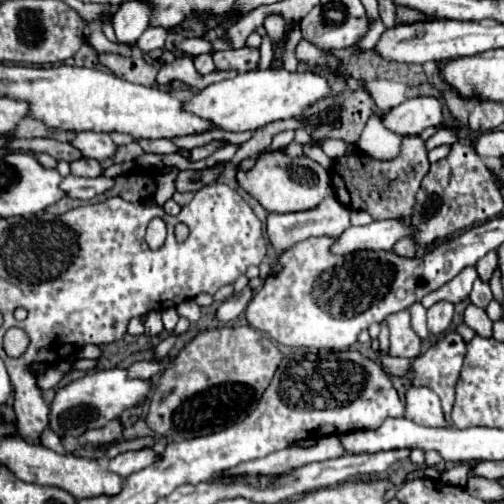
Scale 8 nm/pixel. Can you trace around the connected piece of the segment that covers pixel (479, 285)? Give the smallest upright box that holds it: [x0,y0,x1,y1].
[470,278,492,309]

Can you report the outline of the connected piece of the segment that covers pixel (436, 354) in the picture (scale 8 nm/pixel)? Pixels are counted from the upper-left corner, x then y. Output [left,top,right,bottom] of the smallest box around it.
[412,332,466,414]

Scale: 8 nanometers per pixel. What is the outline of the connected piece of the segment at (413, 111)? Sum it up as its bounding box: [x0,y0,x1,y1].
[382,96,442,134]

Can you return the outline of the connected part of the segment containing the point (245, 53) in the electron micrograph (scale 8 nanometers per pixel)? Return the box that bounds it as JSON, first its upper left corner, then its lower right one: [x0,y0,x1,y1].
[214,48,258,72]

